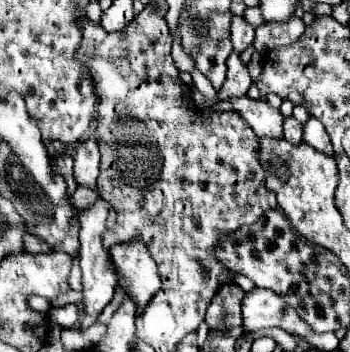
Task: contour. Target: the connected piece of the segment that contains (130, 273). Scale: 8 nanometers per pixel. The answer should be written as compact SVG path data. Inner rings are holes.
M139 241L115 245L109 253L127 291L137 297L137 313L141 313L141 307L147 307L151 297L161 287L155 261L151 255L147 255L147 247L143 247Z

